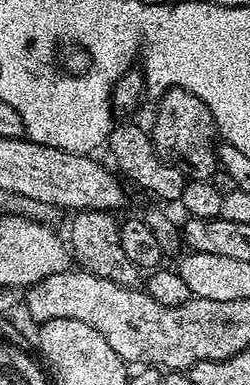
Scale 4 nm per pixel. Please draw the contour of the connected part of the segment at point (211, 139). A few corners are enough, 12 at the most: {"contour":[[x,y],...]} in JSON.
{"contour":[[159,97],[150,135],[190,180],[211,180],[218,129],[200,98]]}

